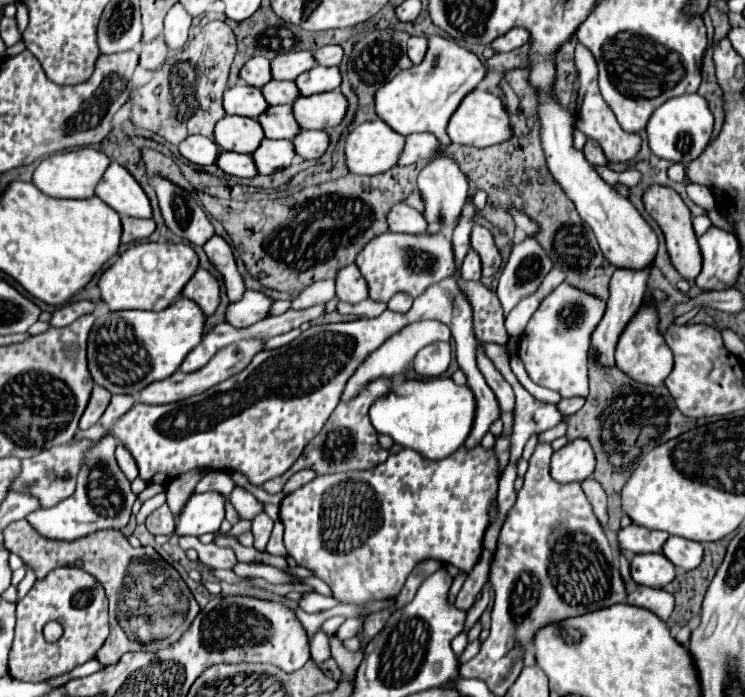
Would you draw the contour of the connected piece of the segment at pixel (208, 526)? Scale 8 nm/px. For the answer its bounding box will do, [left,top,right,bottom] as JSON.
[176,492,226,536]

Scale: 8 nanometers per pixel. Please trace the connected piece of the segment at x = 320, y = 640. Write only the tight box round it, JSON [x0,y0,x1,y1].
[310,630,330,662]

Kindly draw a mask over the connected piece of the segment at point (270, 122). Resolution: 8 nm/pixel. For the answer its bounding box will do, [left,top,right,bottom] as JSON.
[258,104,300,140]

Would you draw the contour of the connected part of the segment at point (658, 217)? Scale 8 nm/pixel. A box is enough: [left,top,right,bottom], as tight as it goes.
[644,186,702,282]

